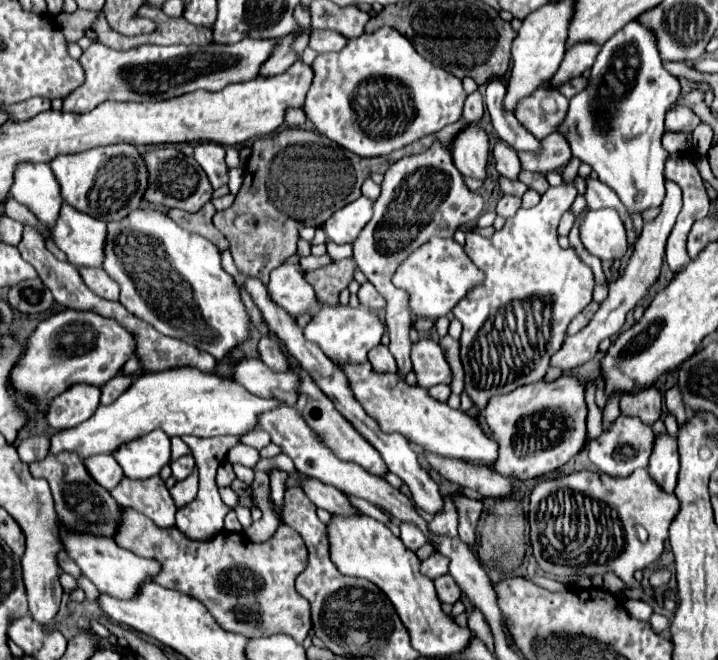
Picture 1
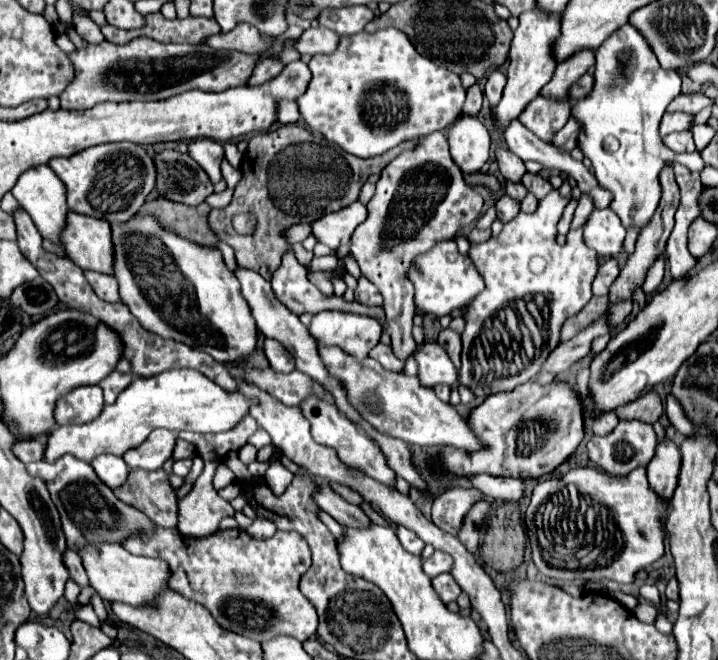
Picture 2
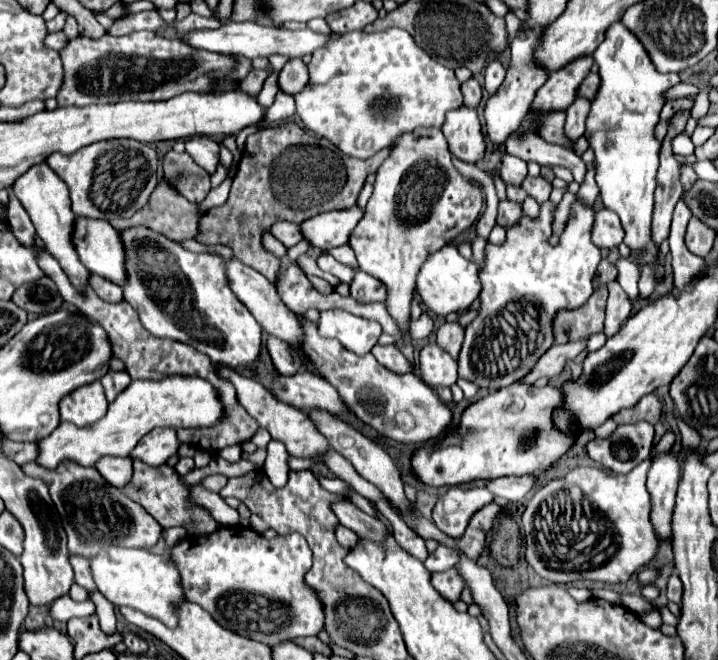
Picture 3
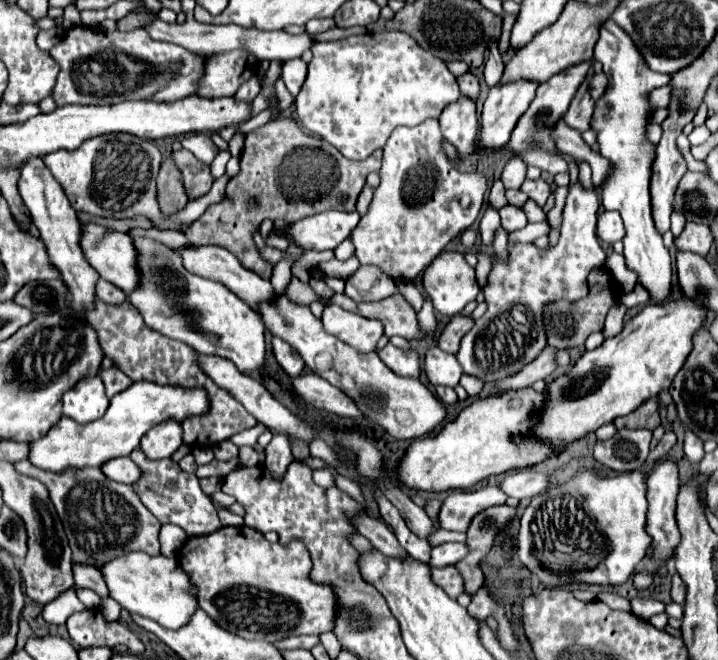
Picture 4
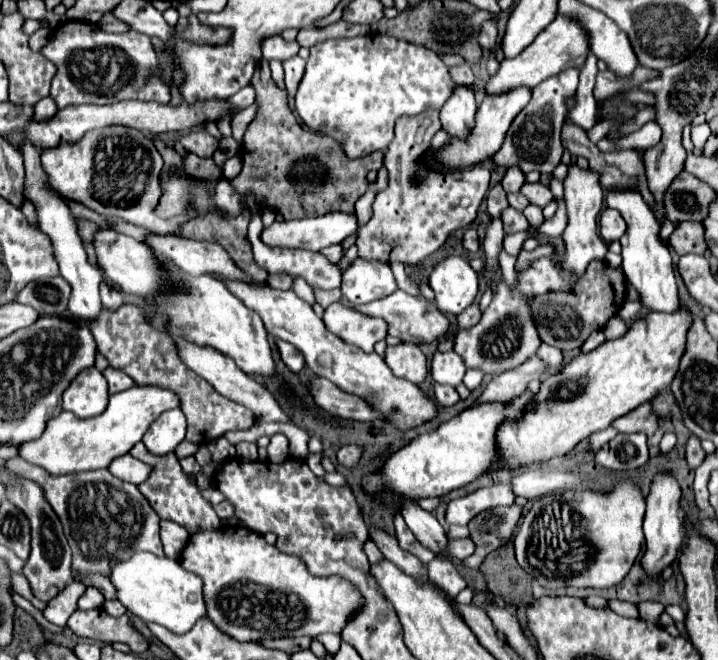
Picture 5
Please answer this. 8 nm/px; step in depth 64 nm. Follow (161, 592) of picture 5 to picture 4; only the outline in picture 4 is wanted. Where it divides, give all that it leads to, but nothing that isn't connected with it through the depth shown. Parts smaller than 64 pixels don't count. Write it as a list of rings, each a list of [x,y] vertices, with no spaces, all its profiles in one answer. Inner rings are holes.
[[[128,552],[112,558],[100,566],[100,574],[108,586],[108,596],[114,598],[124,610],[146,616],[162,624],[164,628],[180,628],[188,622],[188,616],[198,608],[196,598],[192,598],[192,584],[174,558],[150,556],[146,552]]]

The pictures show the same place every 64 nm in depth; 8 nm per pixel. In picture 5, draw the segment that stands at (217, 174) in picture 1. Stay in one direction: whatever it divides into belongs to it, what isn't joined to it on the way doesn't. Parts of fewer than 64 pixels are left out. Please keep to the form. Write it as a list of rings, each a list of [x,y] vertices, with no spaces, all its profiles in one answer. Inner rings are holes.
[[[192,130],[188,132],[186,136],[180,138],[180,144],[188,150],[188,152],[194,152],[198,156],[212,156],[218,148],[218,142],[206,132],[206,130]]]

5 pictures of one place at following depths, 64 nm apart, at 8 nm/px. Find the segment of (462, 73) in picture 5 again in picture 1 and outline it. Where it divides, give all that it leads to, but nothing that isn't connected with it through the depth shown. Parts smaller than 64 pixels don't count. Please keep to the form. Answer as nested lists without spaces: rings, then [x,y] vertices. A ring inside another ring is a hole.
[[[474,92],[466,98],[466,104],[464,104],[464,112],[462,112],[462,118],[468,120],[468,122],[478,122],[484,114],[484,102],[482,102],[482,96],[480,92]]]

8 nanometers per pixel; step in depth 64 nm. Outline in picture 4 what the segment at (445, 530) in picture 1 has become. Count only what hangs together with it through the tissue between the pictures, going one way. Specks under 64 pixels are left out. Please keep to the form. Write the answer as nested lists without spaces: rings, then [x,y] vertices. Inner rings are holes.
[[[486,486],[472,492],[462,492],[462,490],[450,492],[450,496],[440,506],[438,526],[444,530],[466,532],[470,520],[478,512],[504,502],[506,502],[506,496],[504,492],[500,492],[498,486]]]

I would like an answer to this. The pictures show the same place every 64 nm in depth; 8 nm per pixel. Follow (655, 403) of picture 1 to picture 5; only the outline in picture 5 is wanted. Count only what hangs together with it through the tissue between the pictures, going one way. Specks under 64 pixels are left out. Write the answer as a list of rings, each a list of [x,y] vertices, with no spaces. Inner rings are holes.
[[[642,404],[640,408],[628,412],[628,416],[616,418],[612,426],[618,432],[656,432],[658,428],[658,416],[652,408],[652,404]]]

